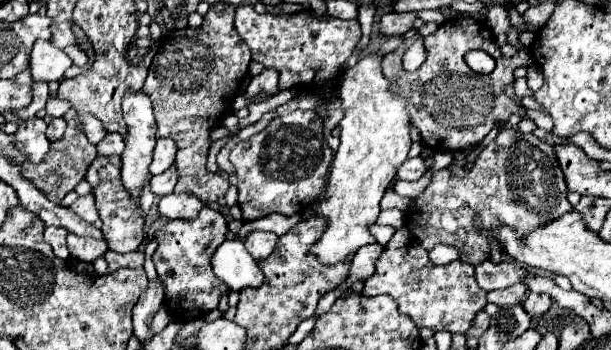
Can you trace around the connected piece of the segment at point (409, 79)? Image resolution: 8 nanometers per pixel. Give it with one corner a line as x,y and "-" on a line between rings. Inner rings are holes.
455,17
455,19
447,19
443,25
439,25
439,29
427,37
423,37
423,43
425,43
425,53
427,53
427,59
425,63
409,73
403,69
403,53
409,49
409,45
415,41
415,37
411,39
405,39
405,43
397,49
397,51
391,51
383,57
383,73
385,77
389,79
399,79
397,85
401,89
401,93
405,97
409,97
409,115
411,115
411,123
415,129
419,129
421,133
421,141
433,149
433,151
463,151
471,145
477,145
481,139
485,139
489,135
489,131
501,123
505,123
509,119
511,113
517,113
521,111
521,107
509,99
505,93
503,93
503,87
513,83
515,77
513,77
513,71
519,67
519,65
531,65
533,59
529,53
521,51
521,53
515,53
511,59
505,59
501,57
501,51
495,43
495,37
493,33
487,29
485,23
481,21
475,21
471,17
-
469,49
483,49
485,53
489,53
495,61
497,61
497,67
487,73
487,75
481,75
481,73
475,73
467,67
467,63
463,61
463,55
469,51

